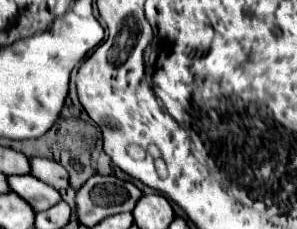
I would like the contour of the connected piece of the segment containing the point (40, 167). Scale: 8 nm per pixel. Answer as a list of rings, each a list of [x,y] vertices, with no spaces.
[[[34,157],[32,159],[32,175],[38,177],[40,181],[56,187],[56,189],[68,189],[70,181],[68,181],[68,171],[52,161],[52,159],[42,159],[42,157]]]

